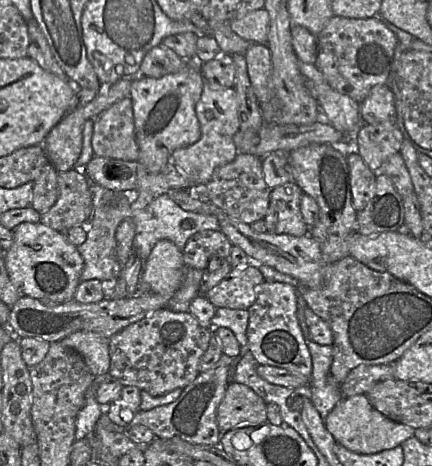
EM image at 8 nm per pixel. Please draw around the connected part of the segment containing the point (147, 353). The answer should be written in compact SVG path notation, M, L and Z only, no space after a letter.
M156 310L107 339L110 355L108 374L123 386L134 386L151 396L184 388L197 376L201 356L208 348L212 329L200 326L189 312Z

